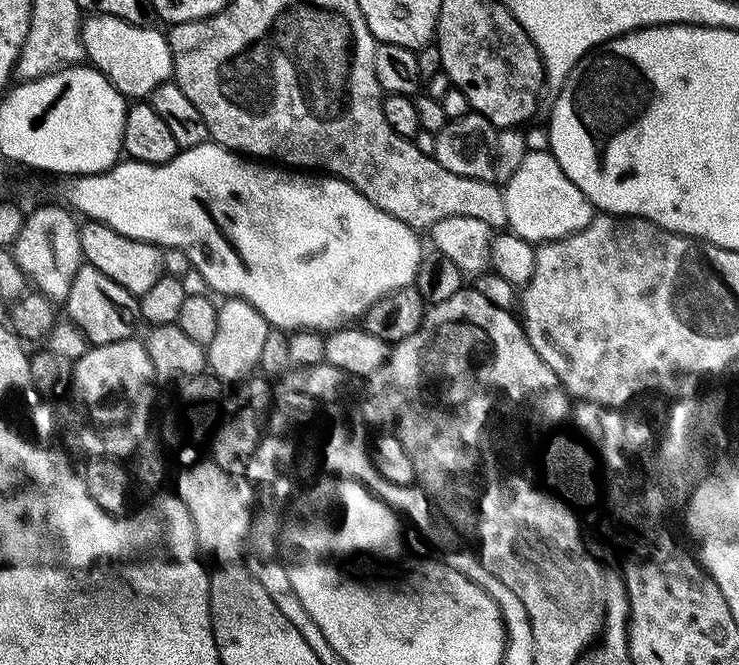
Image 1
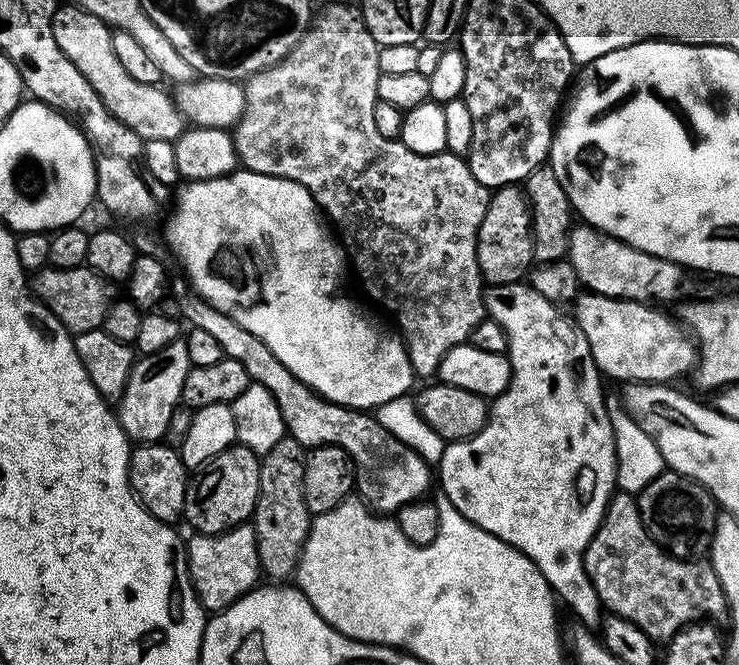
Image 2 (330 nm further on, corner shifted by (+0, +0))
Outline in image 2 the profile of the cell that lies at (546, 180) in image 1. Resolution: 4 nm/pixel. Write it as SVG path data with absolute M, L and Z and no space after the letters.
M583 222L577 223L567 234L568 248L566 259L574 266L576 277L587 291L597 292L603 296L613 296L619 300L643 300L645 302L660 302L656 300L672 300L676 291L680 288L681 265L671 264L669 260L658 258L654 254L646 254L642 250L623 244L621 240L615 240L607 236L598 228Z

